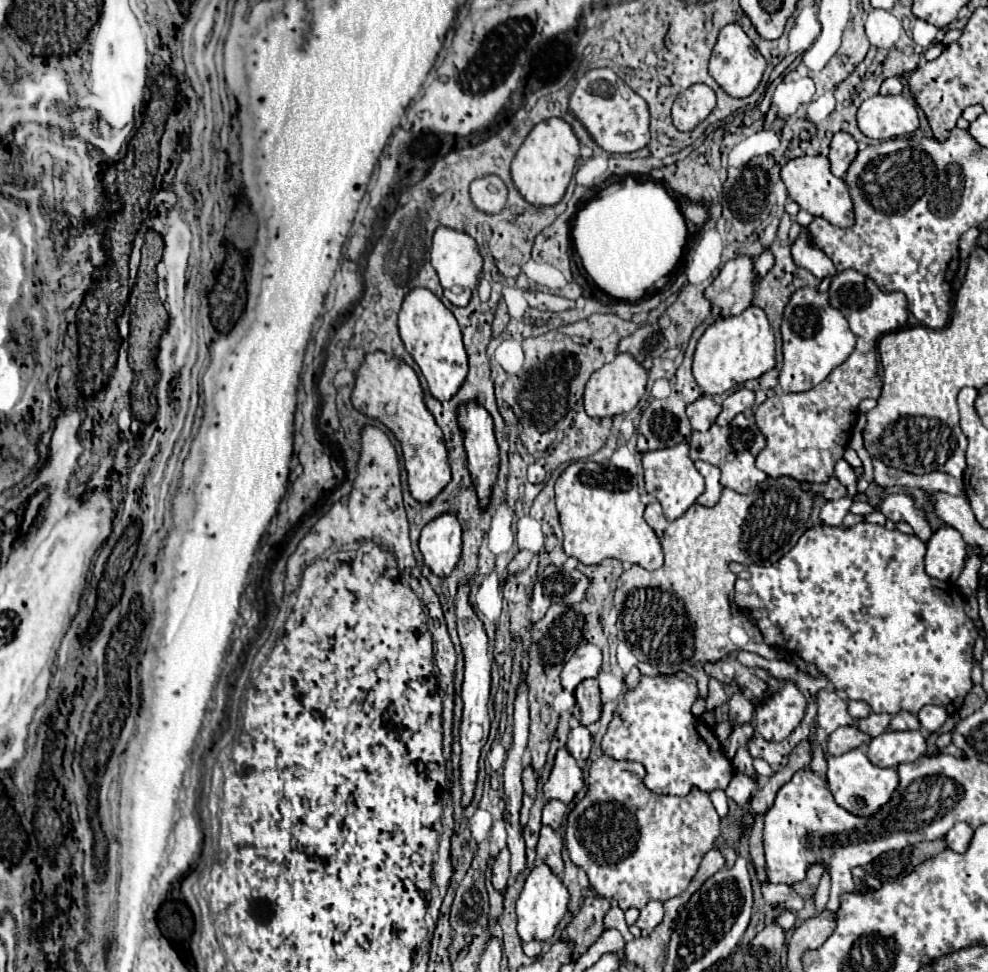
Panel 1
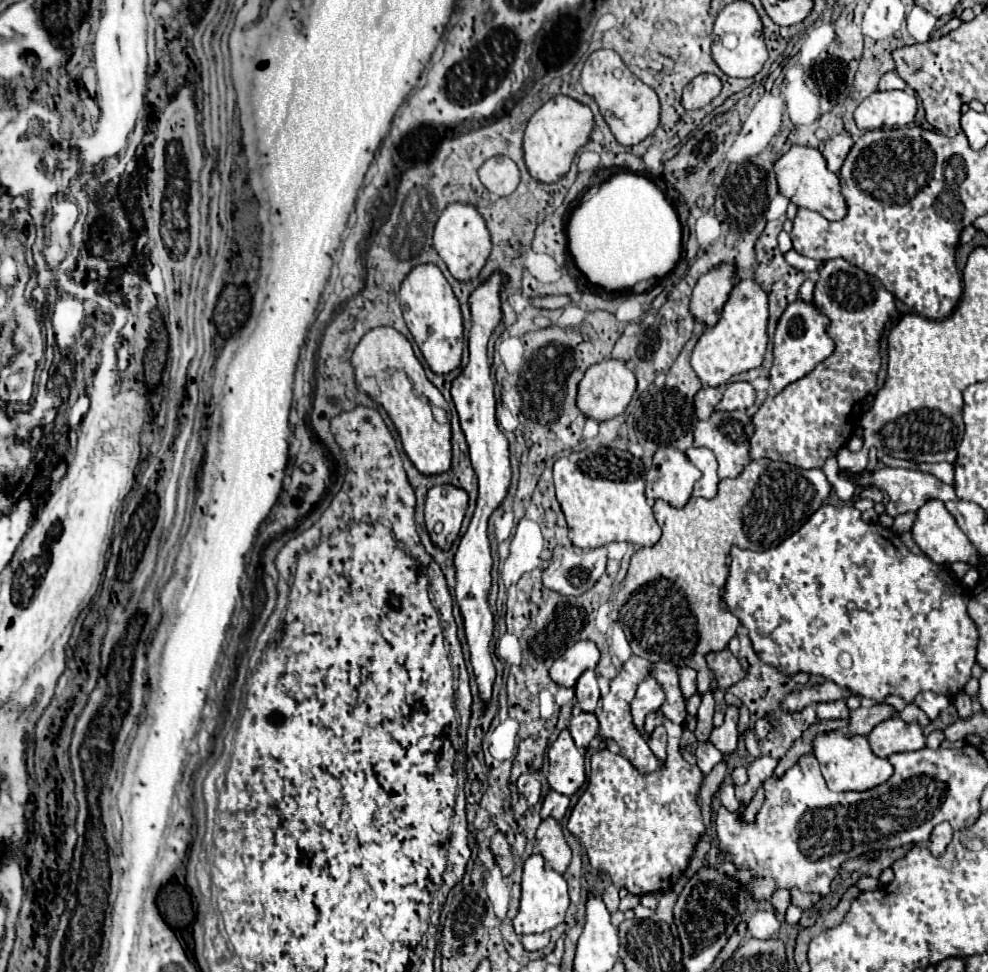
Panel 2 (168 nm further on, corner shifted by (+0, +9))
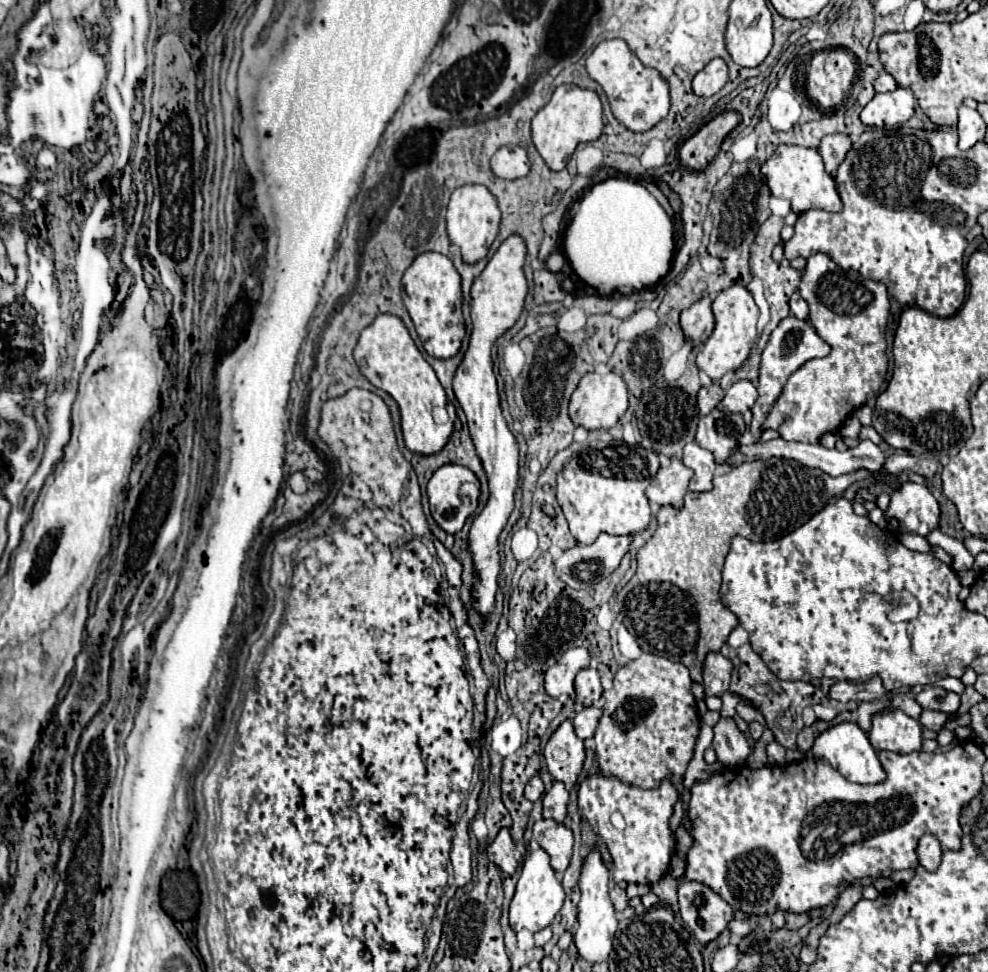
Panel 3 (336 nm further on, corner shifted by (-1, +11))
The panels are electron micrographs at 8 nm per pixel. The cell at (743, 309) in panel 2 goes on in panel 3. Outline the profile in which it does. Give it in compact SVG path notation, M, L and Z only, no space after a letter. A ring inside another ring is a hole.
M732 285L724 291L718 293L718 297L712 303L712 311L714 311L714 331L708 337L708 341L704 343L702 351L696 357L696 365L698 369L702 369L712 381L720 381L720 377L724 377L726 373L734 373L750 355L750 349L756 345L758 341L758 331L756 331L756 323L758 323L758 307L752 299L752 293L742 287L742 285Z

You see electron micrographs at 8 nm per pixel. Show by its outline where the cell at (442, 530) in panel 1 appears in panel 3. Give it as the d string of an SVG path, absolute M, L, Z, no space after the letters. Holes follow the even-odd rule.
M448 463L442 465L440 469L434 471L432 479L428 481L428 497L430 497L430 509L432 509L432 517L434 521L446 531L446 533L458 533L466 519L474 513L474 509L478 507L478 497L480 497L480 481L478 477L464 465L456 465L456 463ZM468 485L468 489L462 491L462 487Z

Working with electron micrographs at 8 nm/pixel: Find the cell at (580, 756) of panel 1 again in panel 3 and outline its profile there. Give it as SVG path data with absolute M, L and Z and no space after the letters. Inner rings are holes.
M586 707L586 709L578 711L576 717L572 719L576 735L578 735L580 739L594 737L596 727L598 727L598 721L600 721L600 715L602 715L602 709L598 709L598 707Z

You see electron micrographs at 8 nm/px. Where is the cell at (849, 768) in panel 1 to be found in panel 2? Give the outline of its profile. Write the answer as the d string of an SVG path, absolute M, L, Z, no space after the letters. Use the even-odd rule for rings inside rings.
M839 731L817 735L817 743L813 743L813 747L813 753L821 765L821 773L831 791L867 791L885 783L893 775L893 765L887 759L873 755L867 739L861 735L855 735L853 739L845 737Z

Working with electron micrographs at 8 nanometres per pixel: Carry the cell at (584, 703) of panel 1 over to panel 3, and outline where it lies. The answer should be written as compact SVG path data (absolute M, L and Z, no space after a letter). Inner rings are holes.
M588 667L588 669L582 669L578 675L576 675L576 703L584 705L584 707L590 707L594 701L600 699L602 695L602 685L600 685L600 675L596 669Z

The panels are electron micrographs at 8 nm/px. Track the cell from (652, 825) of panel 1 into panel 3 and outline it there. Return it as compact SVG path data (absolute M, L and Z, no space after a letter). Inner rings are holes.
M592 775L582 781L578 791L578 807L584 819L592 825L594 833L608 847L614 859L614 881L646 883L652 885L668 871L674 853L674 835L668 829L672 807L678 801L678 791L670 781L664 781L658 789L638 789L622 785L616 777Z

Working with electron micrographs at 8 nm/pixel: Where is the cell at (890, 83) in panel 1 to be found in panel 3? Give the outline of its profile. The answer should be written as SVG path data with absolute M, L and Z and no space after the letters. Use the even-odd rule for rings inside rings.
M880 73L878 75L878 79L874 81L874 91L876 93L886 93L886 91L894 91L898 85L896 85L896 81L888 75L888 73Z

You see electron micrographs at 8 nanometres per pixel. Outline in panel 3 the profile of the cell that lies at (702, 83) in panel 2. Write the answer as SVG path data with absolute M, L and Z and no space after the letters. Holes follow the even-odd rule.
M714 57L702 71L696 73L692 87L696 95L712 97L726 85L726 81L728 81L728 65L724 59Z

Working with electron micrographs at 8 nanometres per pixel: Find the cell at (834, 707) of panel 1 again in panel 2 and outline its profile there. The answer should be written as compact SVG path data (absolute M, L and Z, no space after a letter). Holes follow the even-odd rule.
M843 699L839 701L831 701L831 703L819 703L817 705L817 717L819 719L839 719L843 717L847 705Z

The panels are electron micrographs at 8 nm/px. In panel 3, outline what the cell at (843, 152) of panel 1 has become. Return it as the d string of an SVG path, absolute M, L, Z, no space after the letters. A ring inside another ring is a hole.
M826 135L822 141L820 141L820 147L818 147L822 159L824 159L824 165L826 165L826 171L830 175L834 175L834 171L838 169L838 165L844 161L846 153L850 151L850 137L848 135Z

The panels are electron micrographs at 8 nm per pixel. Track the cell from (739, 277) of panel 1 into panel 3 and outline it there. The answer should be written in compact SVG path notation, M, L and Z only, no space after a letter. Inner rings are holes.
M704 297L698 303L694 303L690 309L682 311L680 325L684 331L684 337L694 343L694 347L700 347L714 329L714 315L710 307L710 299Z

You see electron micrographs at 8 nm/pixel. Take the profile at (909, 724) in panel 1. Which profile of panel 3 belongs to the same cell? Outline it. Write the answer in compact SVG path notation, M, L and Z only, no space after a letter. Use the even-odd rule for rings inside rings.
M924 709L922 711L922 717L920 717L920 723L932 731L940 731L946 721L948 721L948 713L942 713L942 711L930 711L930 709Z

